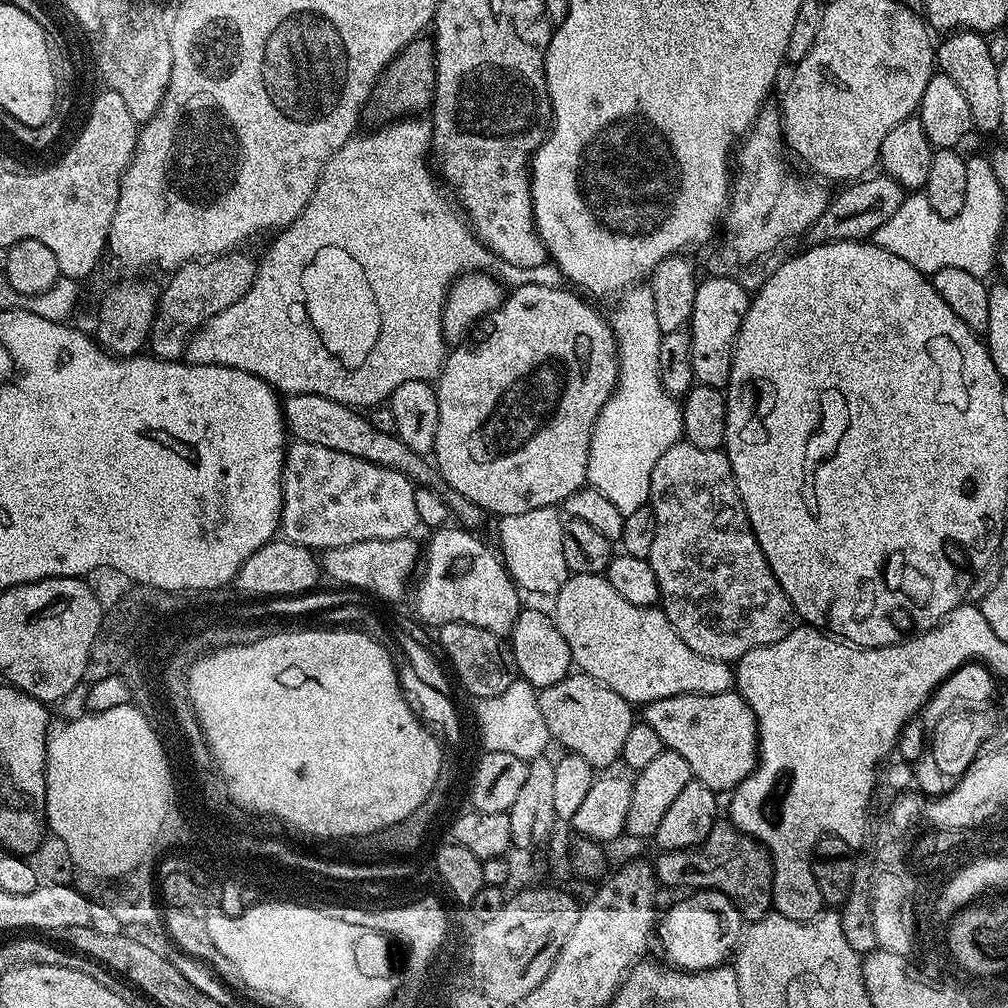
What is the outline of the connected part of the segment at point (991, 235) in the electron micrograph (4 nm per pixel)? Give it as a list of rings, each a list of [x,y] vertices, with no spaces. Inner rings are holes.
[[[968,156],[964,161],[966,166],[966,206],[954,218],[942,218],[934,214],[934,206],[930,206],[927,195],[905,195],[902,206],[891,216],[883,226],[870,238],[871,243],[877,244],[882,250],[890,250],[891,256],[902,258],[906,264],[921,274],[931,274],[938,270],[957,268],[966,270],[969,274],[984,278],[987,272],[993,271],[998,260],[998,249],[1004,232],[1004,204],[1006,198],[998,186],[998,178],[994,178],[992,161],[985,156]]]

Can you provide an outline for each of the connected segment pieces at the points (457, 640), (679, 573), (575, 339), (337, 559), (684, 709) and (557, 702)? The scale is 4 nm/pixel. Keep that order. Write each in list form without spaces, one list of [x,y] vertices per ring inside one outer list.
[[[450,622],[439,625],[440,648],[443,659],[452,663],[460,684],[475,698],[502,694],[506,686],[510,686],[518,679],[516,663],[512,657],[511,647],[500,641],[500,636],[492,632],[491,627],[470,626],[466,622]]]
[[[687,442],[670,446],[658,462],[650,478],[650,506],[654,510],[654,546],[650,546],[648,561],[658,578],[659,607],[666,614],[670,626],[678,630],[678,638],[702,654],[702,658],[735,662],[758,646],[770,646],[794,627],[794,613],[786,590],[774,578],[754,538],[738,486],[734,482],[728,453],[719,450],[702,450]]]
[[[527,282],[513,287],[511,291],[507,293],[506,299],[495,312],[491,313],[490,321],[496,329],[493,330],[489,336],[484,336],[481,340],[476,340],[473,344],[468,344],[469,342],[461,342],[451,349],[447,353],[446,359],[444,361],[444,368],[440,371],[438,379],[435,381],[434,387],[436,390],[436,397],[438,398],[438,434],[436,435],[436,446],[434,449],[434,459],[435,467],[440,473],[440,479],[443,483],[447,485],[451,491],[462,494],[470,502],[474,502],[480,508],[483,508],[485,513],[491,514],[493,512],[493,517],[499,518],[501,516],[509,516],[510,514],[526,514],[526,510],[538,510],[539,508],[550,508],[553,506],[563,505],[564,499],[570,494],[574,494],[579,490],[579,488],[585,487],[588,478],[588,459],[590,458],[590,438],[592,437],[592,431],[596,425],[596,419],[598,414],[602,410],[602,406],[606,406],[606,402],[612,396],[612,391],[616,388],[616,379],[620,373],[620,362],[616,358],[616,335],[612,332],[612,325],[607,319],[604,320],[587,304],[584,300],[579,300],[575,296],[577,293],[575,291],[569,290],[567,287],[561,286],[555,288],[554,286],[546,286],[545,284],[529,284]]]
[[[403,536],[393,540],[367,540],[354,542],[350,546],[329,548],[322,556],[322,572],[333,580],[333,585],[348,590],[363,590],[380,600],[400,600],[404,596],[404,587],[413,579],[422,556],[421,545],[415,544],[412,536]]]
[[[733,690],[703,696],[702,694],[682,694],[670,698],[658,698],[654,702],[643,705],[643,723],[650,726],[662,738],[665,749],[674,754],[682,754],[690,766],[693,777],[705,784],[710,791],[717,794],[731,793],[756,768],[756,761],[760,755],[760,732],[756,729],[754,710],[740,697],[740,693]]]
[[[570,674],[554,686],[539,689],[538,695],[548,735],[561,744],[561,749],[584,758],[595,770],[611,769],[608,767],[620,760],[626,734],[630,734],[634,723],[634,708],[628,701],[593,676],[583,674]]]

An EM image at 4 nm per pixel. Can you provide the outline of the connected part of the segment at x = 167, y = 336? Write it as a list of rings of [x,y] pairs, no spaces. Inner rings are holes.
[[[243,251],[229,252],[223,256],[213,256],[206,260],[194,260],[175,269],[167,277],[168,285],[164,293],[159,293],[156,302],[156,317],[152,330],[148,334],[151,355],[160,360],[180,360],[188,340],[214,314],[226,310],[226,306],[234,306],[250,290],[256,277],[258,267],[255,259],[243,256]]]

